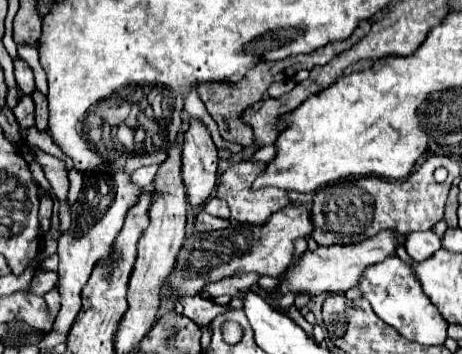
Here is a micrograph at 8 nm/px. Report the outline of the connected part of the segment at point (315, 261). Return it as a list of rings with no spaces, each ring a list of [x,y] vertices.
[[[379,231],[379,235],[355,243],[355,245],[331,245],[331,247],[317,247],[315,251],[305,251],[303,257],[291,265],[291,269],[285,273],[281,279],[279,291],[269,291],[273,301],[279,301],[287,291],[299,293],[307,291],[311,295],[321,295],[321,293],[345,293],[347,289],[355,287],[359,283],[363,271],[375,263],[381,263],[387,259],[387,255],[395,255],[395,247],[405,245],[407,235],[397,233],[397,231]]]

